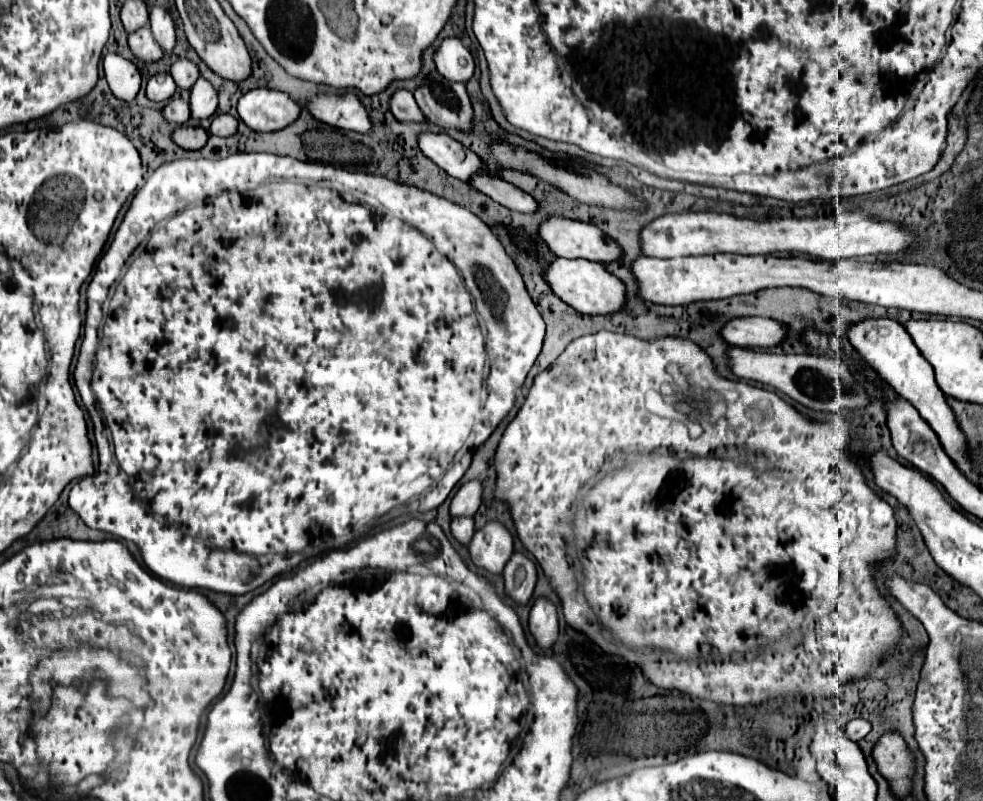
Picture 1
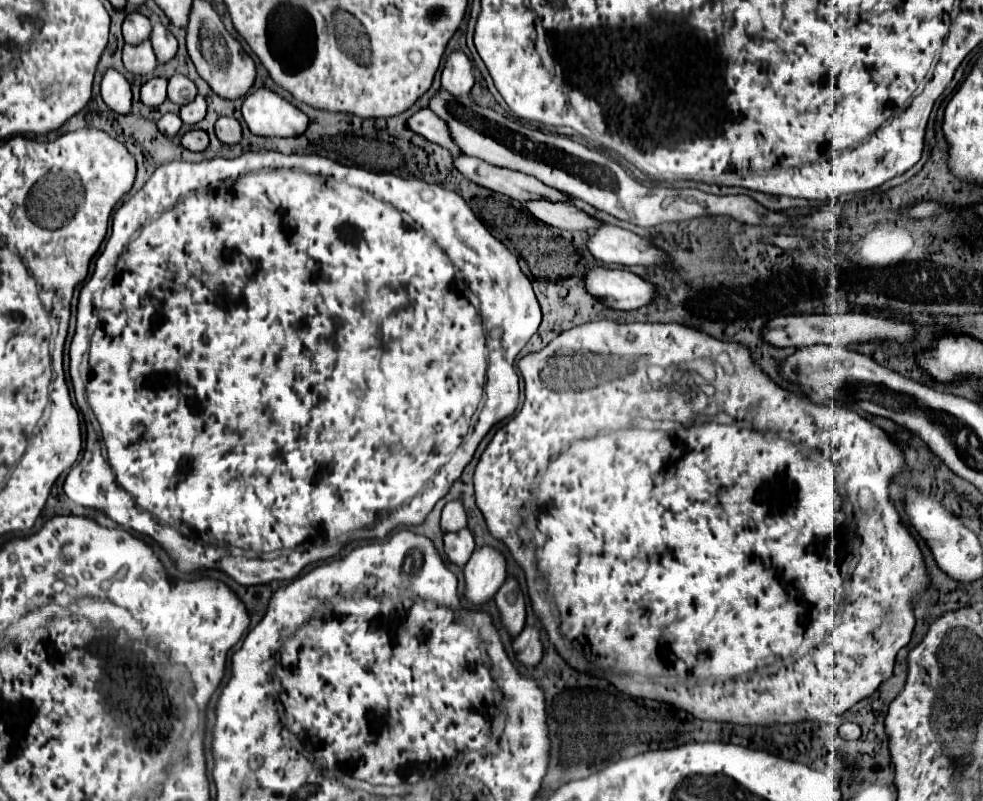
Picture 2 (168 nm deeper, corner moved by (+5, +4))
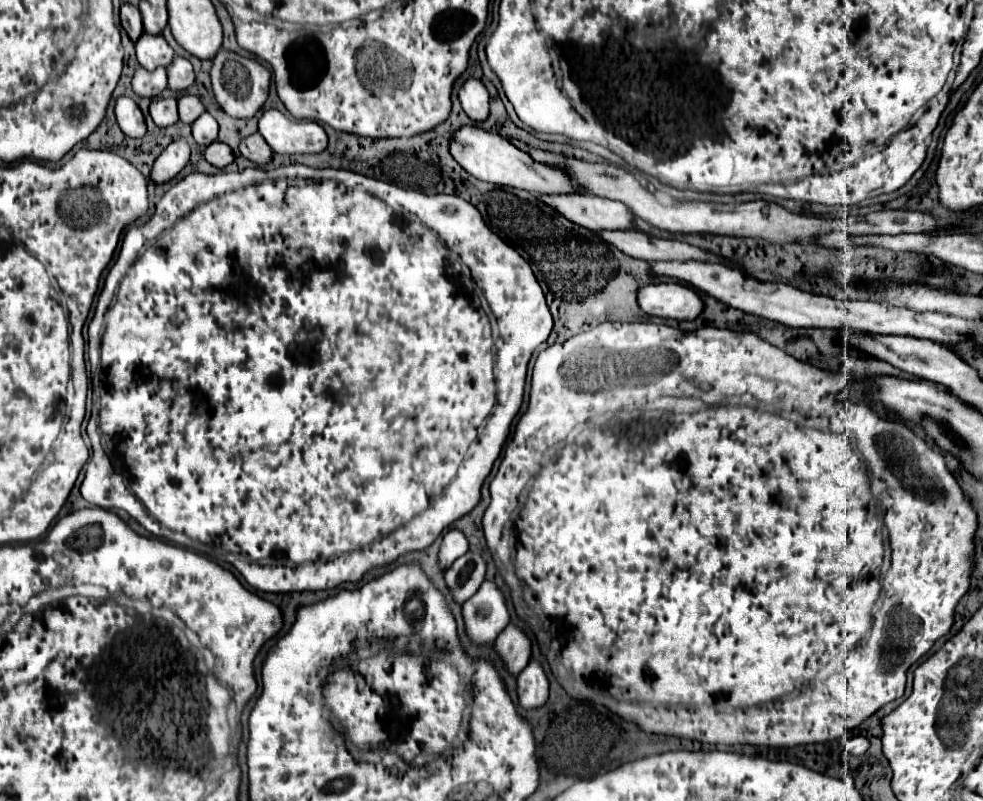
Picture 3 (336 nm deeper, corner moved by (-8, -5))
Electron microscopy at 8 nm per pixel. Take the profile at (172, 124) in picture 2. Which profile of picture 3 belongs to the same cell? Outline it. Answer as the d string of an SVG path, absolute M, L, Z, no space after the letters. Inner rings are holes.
M182 137L174 139L162 151L162 155L156 159L150 179L156 181L156 183L170 181L172 177L176 177L184 169L184 165L188 163L188 159L190 159L190 145L188 145L188 141L182 139Z

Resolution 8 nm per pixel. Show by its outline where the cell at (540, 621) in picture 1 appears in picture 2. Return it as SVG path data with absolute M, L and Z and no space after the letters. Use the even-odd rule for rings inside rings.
M525 626L525 630L513 640L513 652L515 652L515 658L521 664L537 666L541 656L543 656L539 632L535 628L531 628L531 626Z

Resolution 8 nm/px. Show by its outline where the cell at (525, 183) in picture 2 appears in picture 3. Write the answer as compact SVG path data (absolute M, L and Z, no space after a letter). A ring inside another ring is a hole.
M538 195L538 199L564 215L564 219L582 225L590 231L598 229L630 229L632 213L618 201L590 195Z

